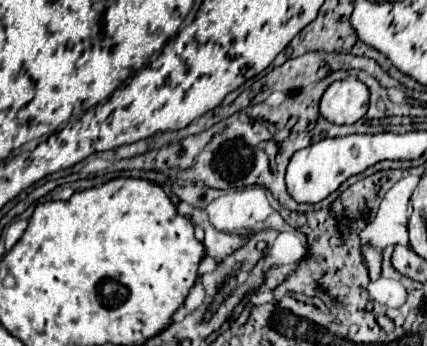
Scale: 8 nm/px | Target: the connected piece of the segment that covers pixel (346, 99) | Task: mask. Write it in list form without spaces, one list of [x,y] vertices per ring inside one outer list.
[[[358,78],[336,80],[320,100],[320,114],[332,124],[354,124],[366,114],[368,98],[368,88]]]

